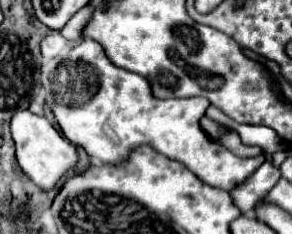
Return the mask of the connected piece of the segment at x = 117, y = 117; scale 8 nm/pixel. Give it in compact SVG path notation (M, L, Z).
M82 39L66 55L46 61L42 67L42 87L46 91L46 103L54 111L54 117L56 117L62 133L74 145L82 145L86 149L86 153L96 163L104 163L104 165L124 163L132 155L132 149L148 145L156 153L186 165L204 183L230 193L230 191L234 191L234 187L238 187L238 183L244 183L246 177L250 177L265 161L262 155L246 157L246 159L234 157L226 147L212 141L200 129L200 119L205 115L208 105L210 105L208 99L202 99L202 97L158 99L158 97L154 97L150 91L150 83L142 75L130 73L122 67L116 67L108 59L104 47L92 39Z

